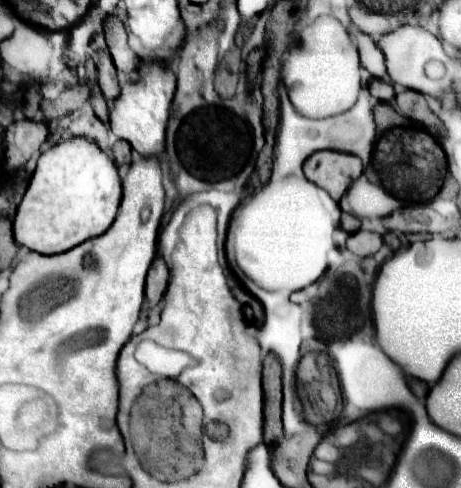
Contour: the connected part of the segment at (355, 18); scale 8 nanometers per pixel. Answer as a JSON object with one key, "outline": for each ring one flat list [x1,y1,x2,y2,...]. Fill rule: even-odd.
{"outline":[[354,4,354,6,348,8,348,10,350,10,352,22,354,22,360,30,364,30,366,34,370,34,370,36,378,36,378,34,388,32,390,28,394,28,394,26,390,24,388,16,378,16,378,14,374,14,374,12,370,12,364,4]]}

